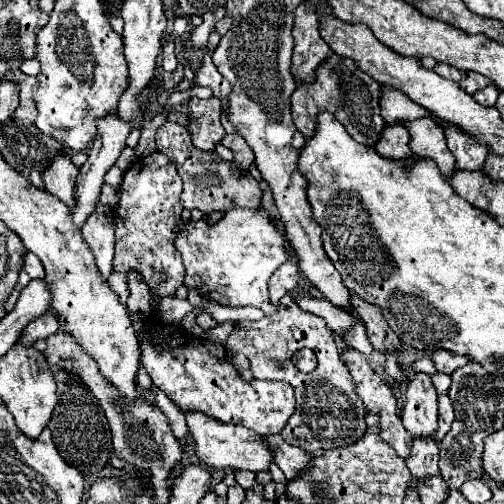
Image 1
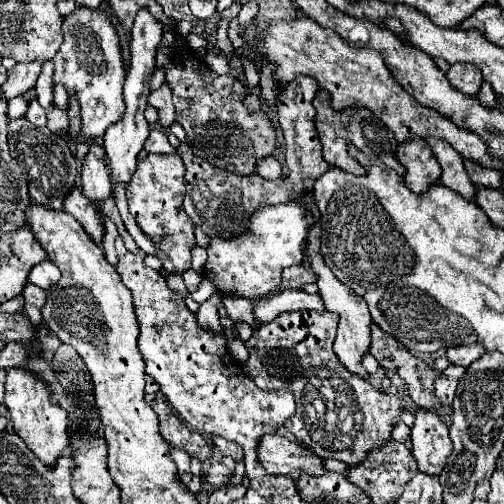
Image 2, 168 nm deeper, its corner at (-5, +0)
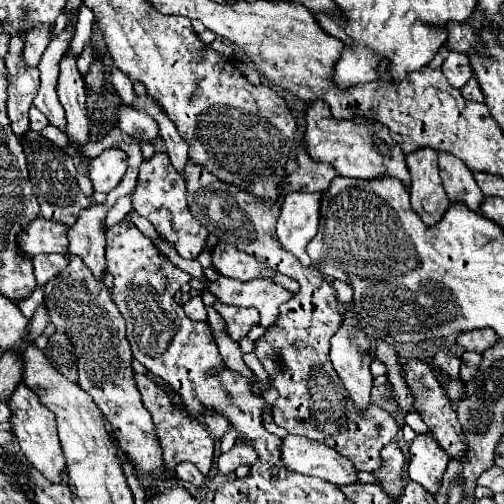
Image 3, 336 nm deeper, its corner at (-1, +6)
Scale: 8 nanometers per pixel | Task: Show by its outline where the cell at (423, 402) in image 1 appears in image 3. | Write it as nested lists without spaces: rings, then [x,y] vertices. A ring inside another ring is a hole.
[[[418,434],[410,444],[408,476],[430,494],[438,494],[448,460],[448,454],[440,448],[434,436]]]

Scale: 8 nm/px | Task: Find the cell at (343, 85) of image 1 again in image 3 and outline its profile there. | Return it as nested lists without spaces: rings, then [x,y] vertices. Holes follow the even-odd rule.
[[[314,102],[306,114],[306,152],[314,162],[332,164],[340,176],[362,180],[390,176],[410,188],[406,156],[388,134],[388,128],[380,124],[364,124],[360,120],[336,120],[324,102]]]

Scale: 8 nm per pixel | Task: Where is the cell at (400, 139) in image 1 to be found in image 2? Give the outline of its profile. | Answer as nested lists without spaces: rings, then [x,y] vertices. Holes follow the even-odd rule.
[[[420,136],[398,144],[396,160],[406,168],[404,180],[412,192],[426,192],[430,184],[440,180],[442,170],[426,140]]]

